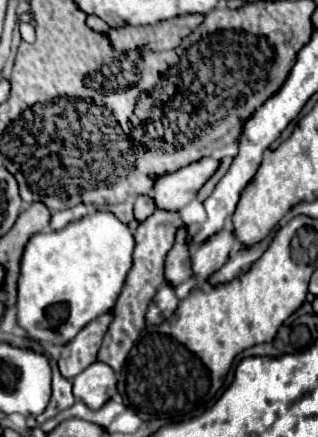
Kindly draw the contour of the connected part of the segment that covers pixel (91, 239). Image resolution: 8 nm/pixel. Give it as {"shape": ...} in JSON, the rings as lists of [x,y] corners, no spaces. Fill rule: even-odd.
{"shape":[[[96,211],[72,221],[60,231],[48,231],[34,235],[22,257],[20,285],[18,285],[18,325],[28,331],[30,337],[46,343],[64,345],[94,317],[110,311],[126,283],[126,277],[134,265],[134,233],[110,211]]]}

